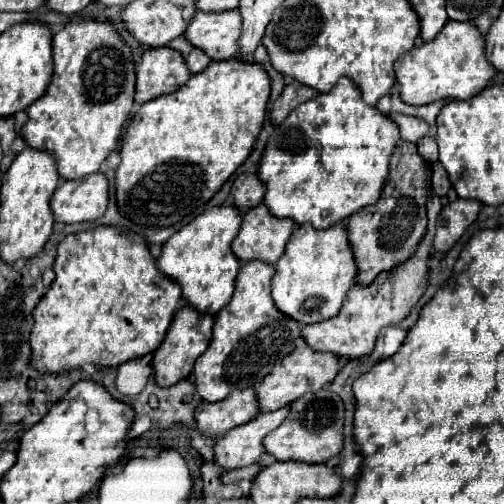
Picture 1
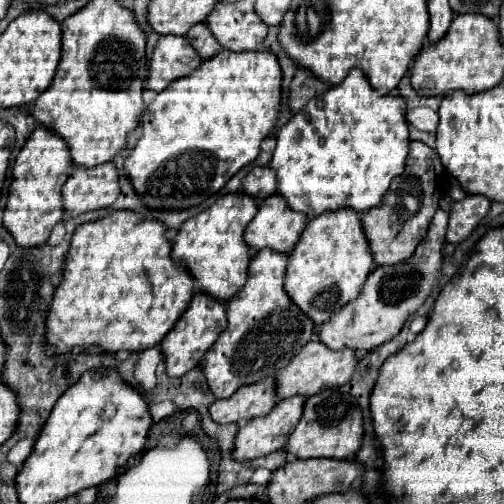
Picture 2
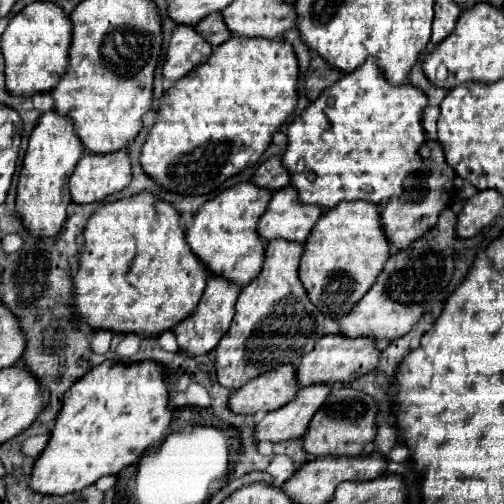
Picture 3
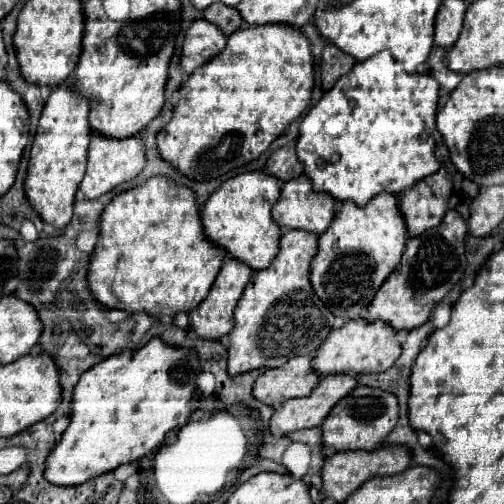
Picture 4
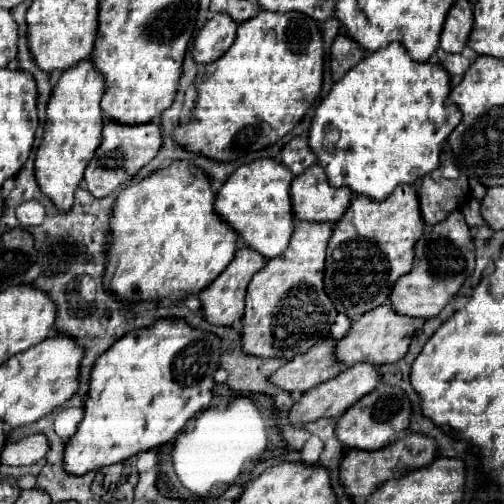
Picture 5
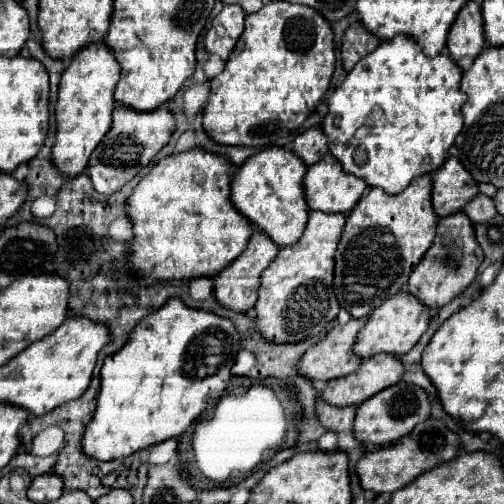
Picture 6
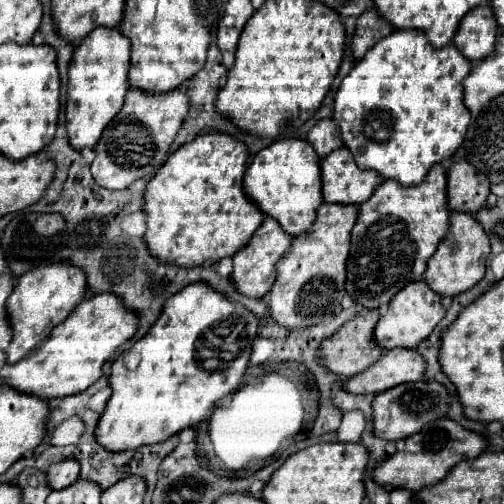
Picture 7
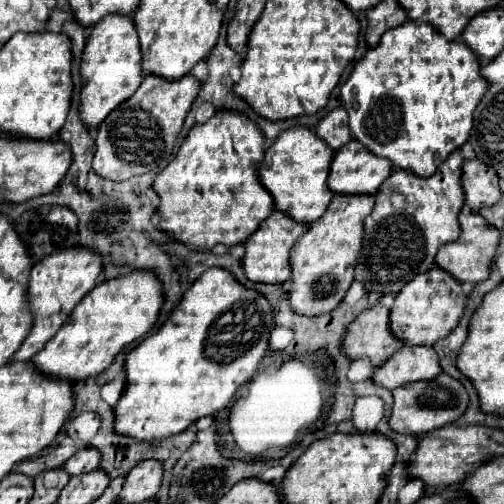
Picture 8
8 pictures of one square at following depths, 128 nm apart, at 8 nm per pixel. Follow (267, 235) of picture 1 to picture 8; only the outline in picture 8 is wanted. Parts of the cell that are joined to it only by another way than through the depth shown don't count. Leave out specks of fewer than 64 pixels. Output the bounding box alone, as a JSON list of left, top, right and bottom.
[328,140,392,194]

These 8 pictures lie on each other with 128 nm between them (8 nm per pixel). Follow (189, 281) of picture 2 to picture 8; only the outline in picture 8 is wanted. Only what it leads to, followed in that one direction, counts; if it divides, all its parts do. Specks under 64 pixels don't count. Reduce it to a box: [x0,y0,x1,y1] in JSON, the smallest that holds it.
[154,110,274,248]

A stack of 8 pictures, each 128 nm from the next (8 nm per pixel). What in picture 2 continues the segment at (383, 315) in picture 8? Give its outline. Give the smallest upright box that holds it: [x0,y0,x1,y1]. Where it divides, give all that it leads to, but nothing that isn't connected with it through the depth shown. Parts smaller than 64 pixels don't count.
[210,378,276,424]

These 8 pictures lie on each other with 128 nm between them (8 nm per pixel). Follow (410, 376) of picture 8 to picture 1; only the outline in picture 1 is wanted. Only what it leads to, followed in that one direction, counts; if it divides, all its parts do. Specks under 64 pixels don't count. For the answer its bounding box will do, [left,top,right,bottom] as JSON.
[214,404,290,468]

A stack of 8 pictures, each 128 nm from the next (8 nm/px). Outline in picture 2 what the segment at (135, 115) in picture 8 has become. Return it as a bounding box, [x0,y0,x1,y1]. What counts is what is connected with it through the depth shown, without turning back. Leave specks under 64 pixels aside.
[62,162,120,216]

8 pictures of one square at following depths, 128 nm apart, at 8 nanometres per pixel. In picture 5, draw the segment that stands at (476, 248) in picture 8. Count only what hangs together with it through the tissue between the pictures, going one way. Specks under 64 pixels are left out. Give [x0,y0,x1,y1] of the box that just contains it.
[392,210,476,318]

